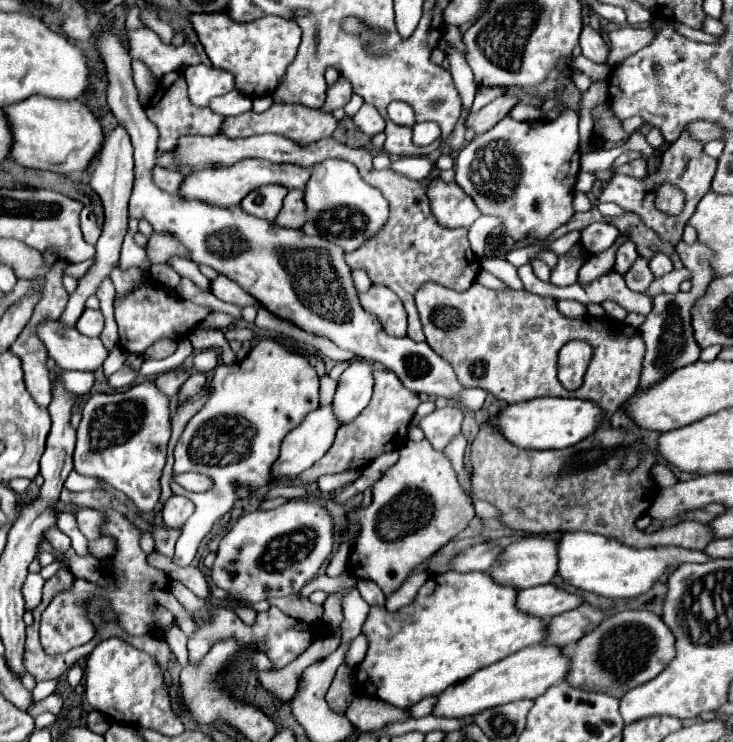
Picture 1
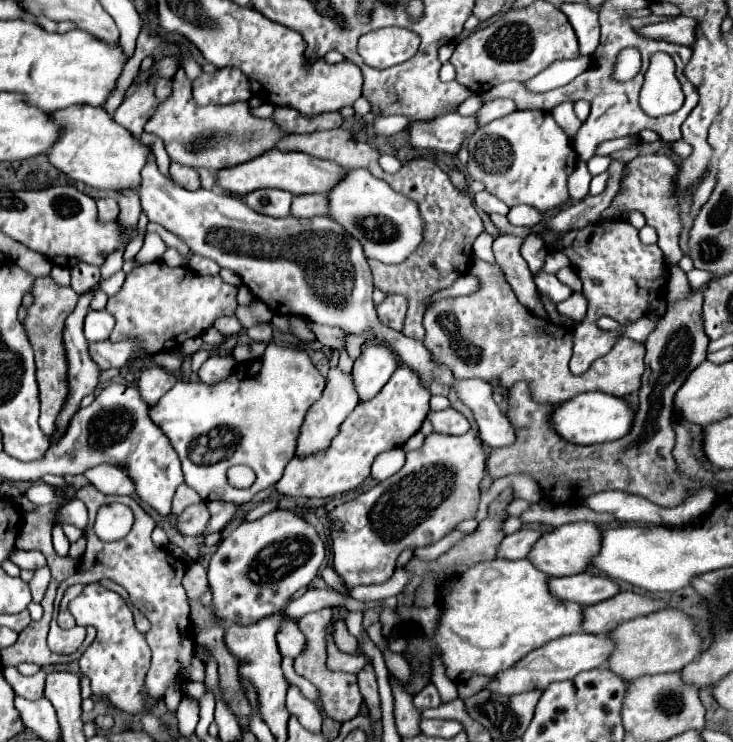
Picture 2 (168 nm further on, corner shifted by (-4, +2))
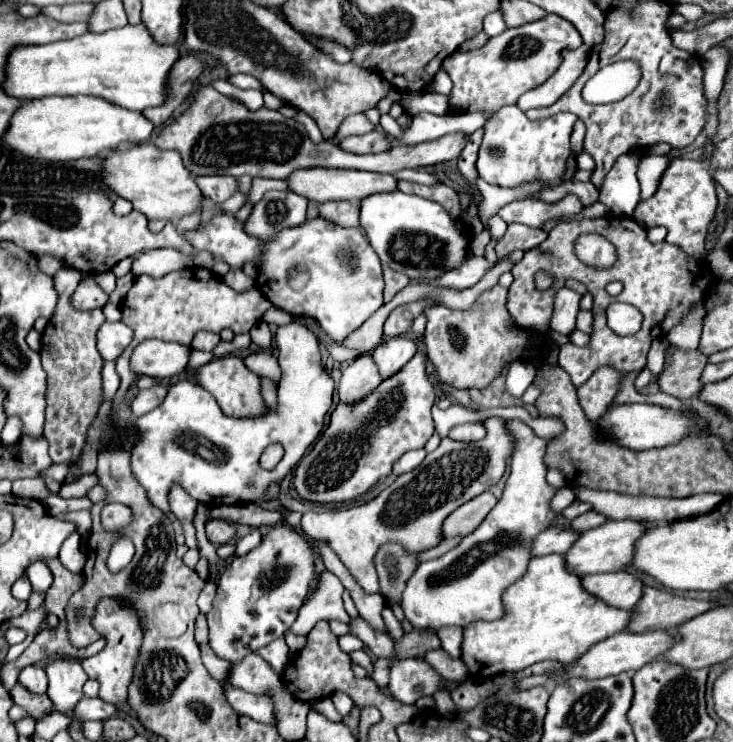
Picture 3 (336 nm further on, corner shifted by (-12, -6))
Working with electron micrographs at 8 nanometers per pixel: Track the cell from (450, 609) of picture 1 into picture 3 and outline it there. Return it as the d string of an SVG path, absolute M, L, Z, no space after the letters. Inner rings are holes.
M564 554L532 558L526 576L520 578L518 582L514 582L504 592L504 606L508 610L508 614L504 618L500 618L496 622L474 622L472 626L464 628L462 660L470 668L470 676L478 676L484 670L486 670L486 676L518 672L540 660L558 660L562 664L570 664L576 658L580 658L596 642L600 642L616 632L622 632L630 624L630 618L632 618L632 610L608 606L604 600L586 592L582 586L582 578L572 574L566 568Z

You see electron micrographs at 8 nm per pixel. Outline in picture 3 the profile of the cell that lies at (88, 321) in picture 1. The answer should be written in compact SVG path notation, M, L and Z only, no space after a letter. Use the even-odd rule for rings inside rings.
M104 322L98 330L98 352L104 360L116 360L132 342L132 328L124 322Z

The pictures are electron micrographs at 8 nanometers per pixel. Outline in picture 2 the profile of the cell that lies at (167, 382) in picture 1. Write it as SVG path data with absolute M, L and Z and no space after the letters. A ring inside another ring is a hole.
M150 366L142 372L140 380L138 380L138 388L142 398L154 406L172 386L176 384L176 376L158 368L158 366Z

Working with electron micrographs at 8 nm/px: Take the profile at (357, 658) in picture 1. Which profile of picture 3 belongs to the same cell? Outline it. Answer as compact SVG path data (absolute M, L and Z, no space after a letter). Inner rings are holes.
M448 626L448 628L440 630L438 638L442 640L442 648L444 648L452 658L460 658L460 654L462 654L462 628Z

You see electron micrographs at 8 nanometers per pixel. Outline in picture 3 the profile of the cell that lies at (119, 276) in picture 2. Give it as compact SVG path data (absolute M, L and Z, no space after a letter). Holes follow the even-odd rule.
M108 270L108 272L100 272L100 274L94 274L94 280L96 280L96 284L106 292L106 294L110 294L112 290L114 290L114 286L116 286L116 276Z

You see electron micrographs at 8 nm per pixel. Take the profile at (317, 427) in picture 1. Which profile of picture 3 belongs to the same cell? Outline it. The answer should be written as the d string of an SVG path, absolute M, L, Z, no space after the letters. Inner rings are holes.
M362 354L360 358L350 364L340 378L338 384L338 398L342 402L356 402L370 394L378 384L382 382L382 376L378 372L378 366L372 358L372 354Z

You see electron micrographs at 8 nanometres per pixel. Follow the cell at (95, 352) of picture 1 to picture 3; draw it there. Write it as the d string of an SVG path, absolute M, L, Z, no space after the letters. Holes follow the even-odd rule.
M148 340L136 346L132 354L132 370L152 378L172 378L186 370L190 346L164 340Z

